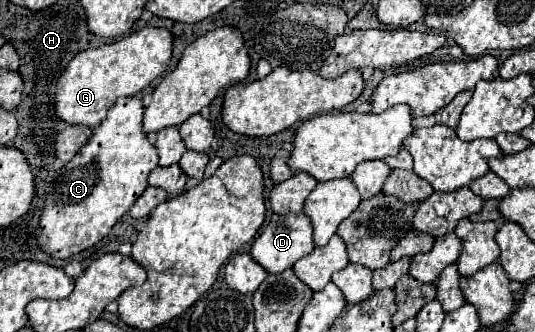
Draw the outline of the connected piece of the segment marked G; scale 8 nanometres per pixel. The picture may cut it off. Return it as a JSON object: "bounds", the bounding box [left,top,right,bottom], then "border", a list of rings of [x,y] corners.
{"bounds":[54,28,172,128],"border":[[[142,28],[118,42],[104,44],[94,50],[84,50],[74,56],[66,70],[62,72],[56,94],[54,112],[66,124],[84,124],[94,128],[106,116],[108,106],[112,106],[122,96],[134,96],[154,78],[158,78],[172,56],[172,34],[164,28]]]}

